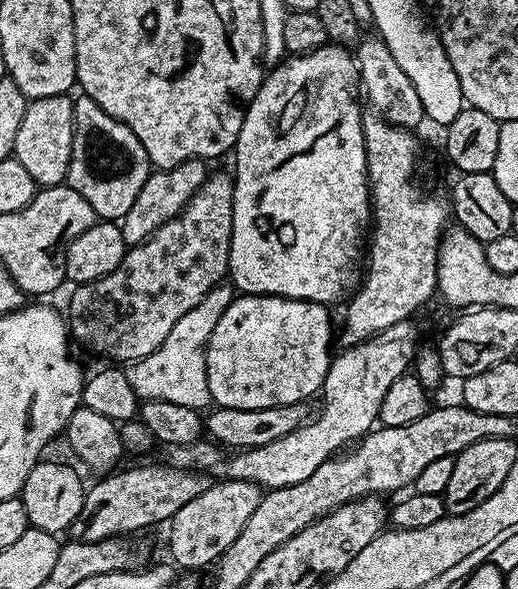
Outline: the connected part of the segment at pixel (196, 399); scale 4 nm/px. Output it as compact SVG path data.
M228 283L216 284L195 306L195 310L187 310L175 326L171 326L171 334L147 358L132 361L127 371L131 390L142 401L158 400L159 402L173 402L176 405L205 410L210 407L209 383L207 382L207 366L205 365L205 345L215 330L215 322L223 318L223 310L231 306L235 292Z

